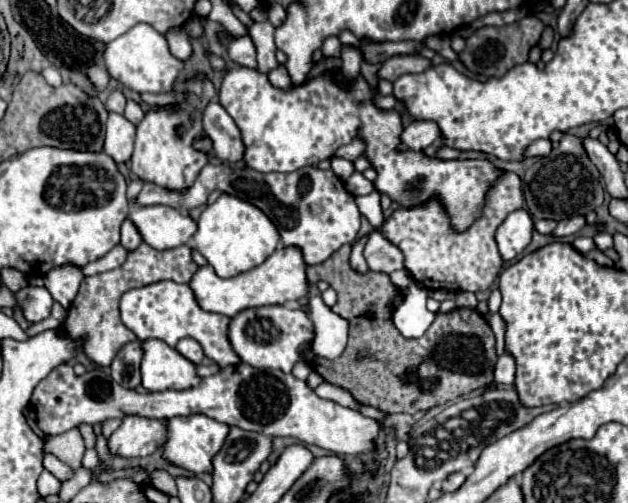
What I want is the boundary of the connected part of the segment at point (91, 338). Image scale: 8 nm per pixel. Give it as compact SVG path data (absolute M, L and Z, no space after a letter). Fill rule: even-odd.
M141 243L137 251L127 255L127 261L111 271L97 273L93 277L85 277L81 281L79 293L73 305L67 311L67 319L63 323L67 335L71 339L81 339L81 351L89 357L91 363L97 367L109 367L115 359L117 351L125 345L135 341L137 337L129 331L119 319L119 299L125 291L151 285L157 281L175 281L175 283L189 283L191 275L197 271L197 263L191 259L191 245L181 245L167 251L157 251L147 243Z

